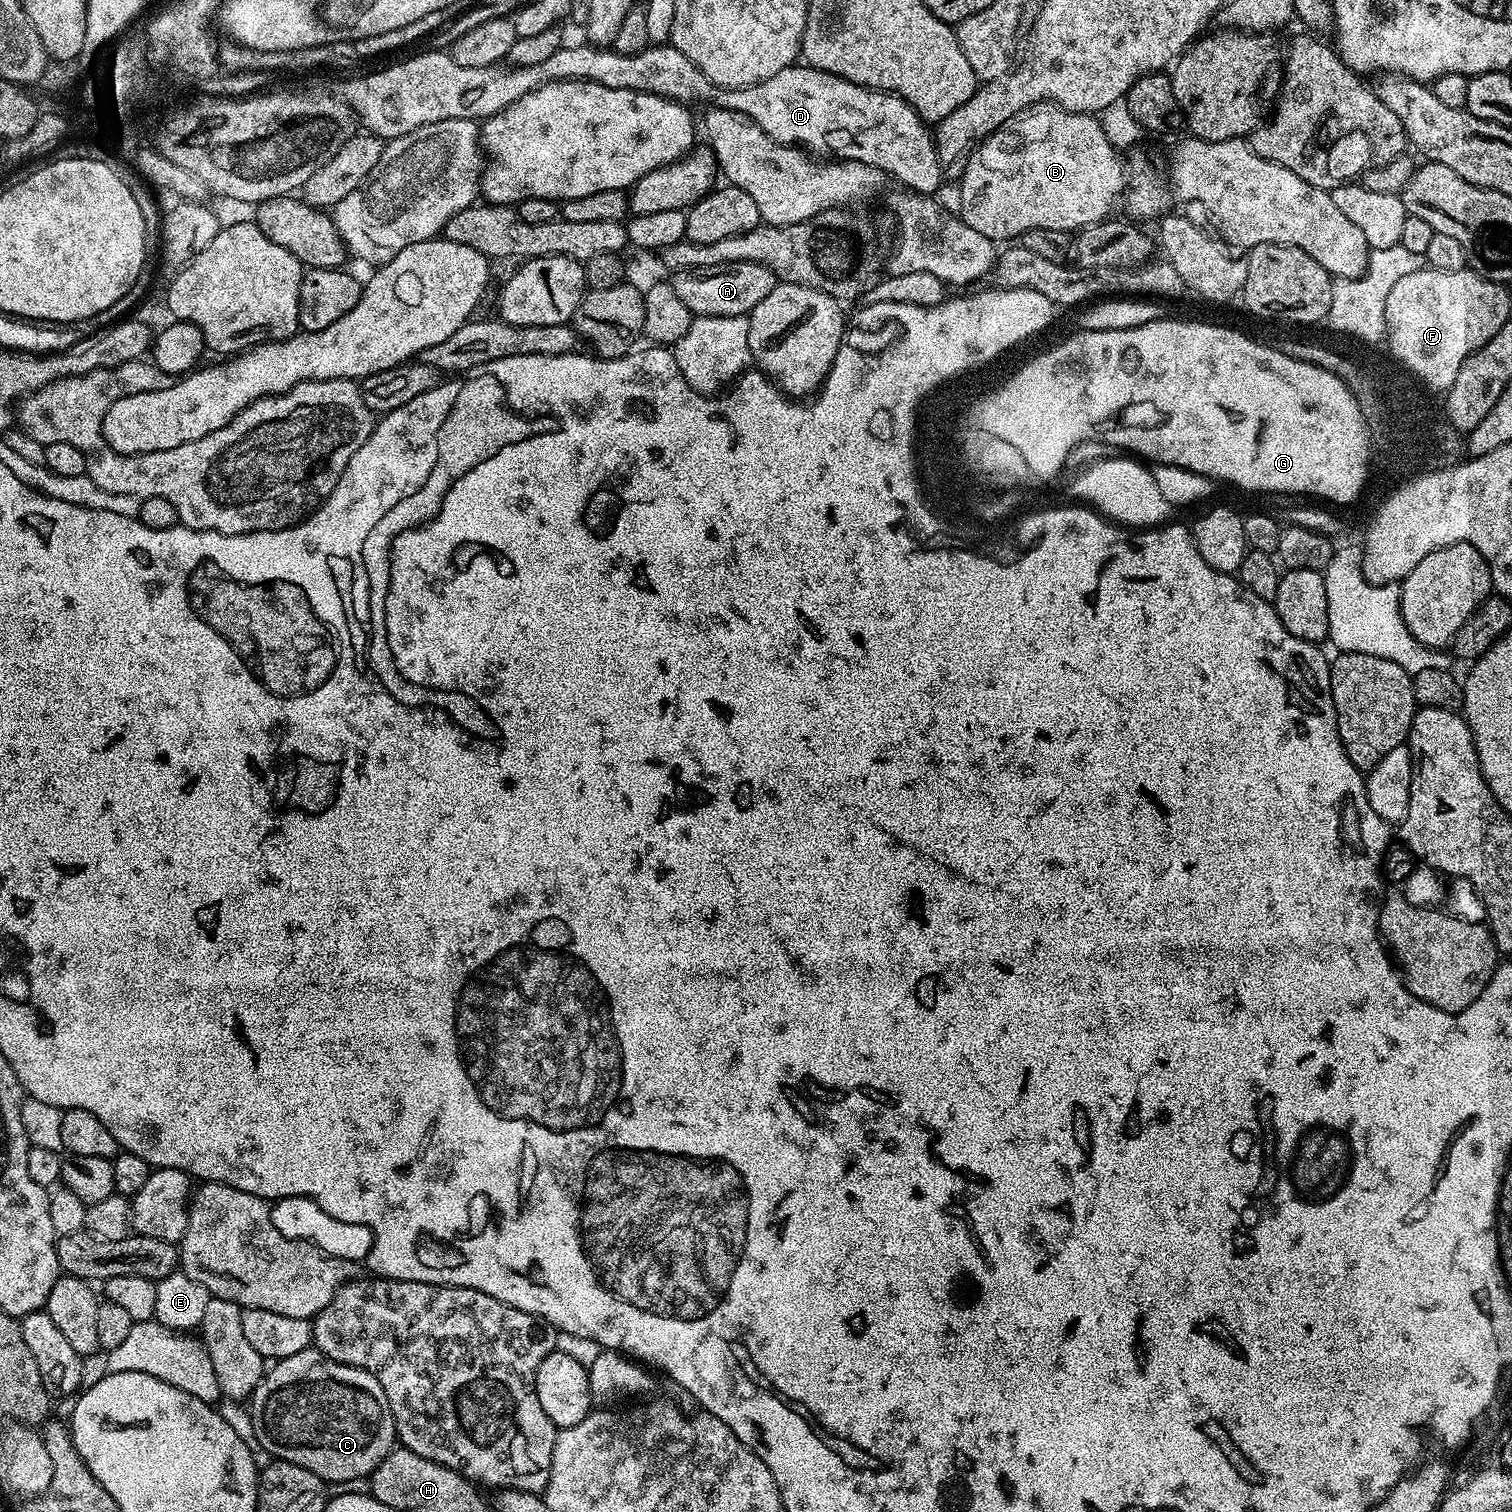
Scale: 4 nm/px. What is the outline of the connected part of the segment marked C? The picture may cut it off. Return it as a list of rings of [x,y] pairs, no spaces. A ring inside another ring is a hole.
[[[315,1347],[275,1361],[265,1371],[263,1380],[250,1397],[250,1403],[255,1443],[260,1443],[269,1452],[269,1457],[294,1462],[294,1466],[306,1466],[306,1470],[318,1474],[318,1478],[328,1484],[371,1477],[378,1462],[388,1456],[398,1440],[394,1414],[378,1378],[361,1368],[334,1362],[316,1351]]]

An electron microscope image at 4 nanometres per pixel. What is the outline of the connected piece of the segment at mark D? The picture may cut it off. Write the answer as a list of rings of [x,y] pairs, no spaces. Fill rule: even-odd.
[[[587,42],[581,44],[565,43],[558,50],[554,50],[554,54],[550,58],[545,58],[543,62],[537,62],[534,66],[505,66],[503,63],[491,64],[489,68],[467,68],[466,66],[458,66],[458,62],[454,62],[454,58],[444,50],[431,50],[432,52],[424,52],[421,56],[412,56],[409,60],[404,60],[401,64],[392,64],[389,68],[384,68],[381,72],[372,72],[369,76],[356,76],[353,80],[348,80],[338,89],[339,95],[346,101],[358,117],[359,123],[363,125],[367,131],[383,138],[385,141],[398,138],[402,134],[410,134],[414,130],[418,130],[422,126],[430,126],[434,122],[442,122],[450,118],[466,118],[467,120],[476,120],[477,118],[487,118],[498,114],[502,110],[506,110],[506,106],[510,106],[514,102],[518,102],[522,98],[526,98],[526,94],[530,94],[530,90],[538,90],[538,86],[549,84],[555,80],[589,80],[598,86],[610,86],[614,90],[634,90],[635,92],[649,92],[655,96],[661,96],[667,100],[674,100],[678,104],[692,106],[695,100],[705,100],[703,103],[708,106],[717,108],[725,108],[726,110],[734,110],[738,114],[746,114],[752,120],[752,123],[757,124],[762,130],[766,130],[766,134],[770,138],[774,138],[779,144],[790,144],[799,146],[801,149],[807,150],[809,153],[815,154],[820,158],[835,158],[837,160],[853,160],[854,162],[866,162],[870,166],[874,166],[878,170],[882,170],[889,177],[892,176],[896,180],[901,180],[904,183],[905,189],[921,194],[936,194],[940,188],[940,172],[942,176],[942,165],[940,163],[940,152],[936,148],[936,137],[933,129],[924,123],[924,120],[915,110],[910,107],[901,96],[894,96],[890,92],[878,92],[874,88],[863,88],[849,80],[843,80],[837,76],[831,76],[828,72],[820,72],[816,68],[807,66],[793,66],[786,70],[778,70],[778,74],[774,74],[774,78],[766,78],[757,84],[751,84],[745,88],[719,88],[717,84],[712,84],[710,78],[706,78],[706,74],[702,74],[702,70],[698,70],[698,66],[694,66],[694,62],[690,62],[690,58],[686,58],[686,54],[682,54],[682,50],[673,48],[671,43],[664,43],[659,46],[649,46],[644,48],[638,54],[618,54],[611,47],[597,46]]]

